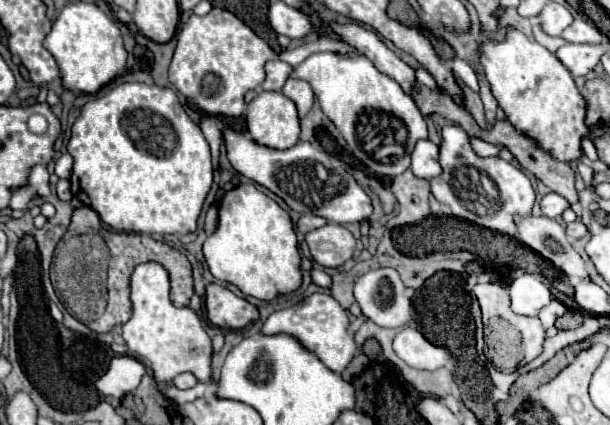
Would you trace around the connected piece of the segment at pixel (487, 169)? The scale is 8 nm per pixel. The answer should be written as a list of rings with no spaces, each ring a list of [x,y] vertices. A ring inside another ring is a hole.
[[[445,125],[441,129],[439,163],[443,173],[429,179],[431,193],[439,203],[447,205],[455,217],[515,237],[517,227],[513,215],[529,215],[535,203],[535,189],[519,167],[501,157],[479,157],[471,147],[471,137],[459,125]]]

